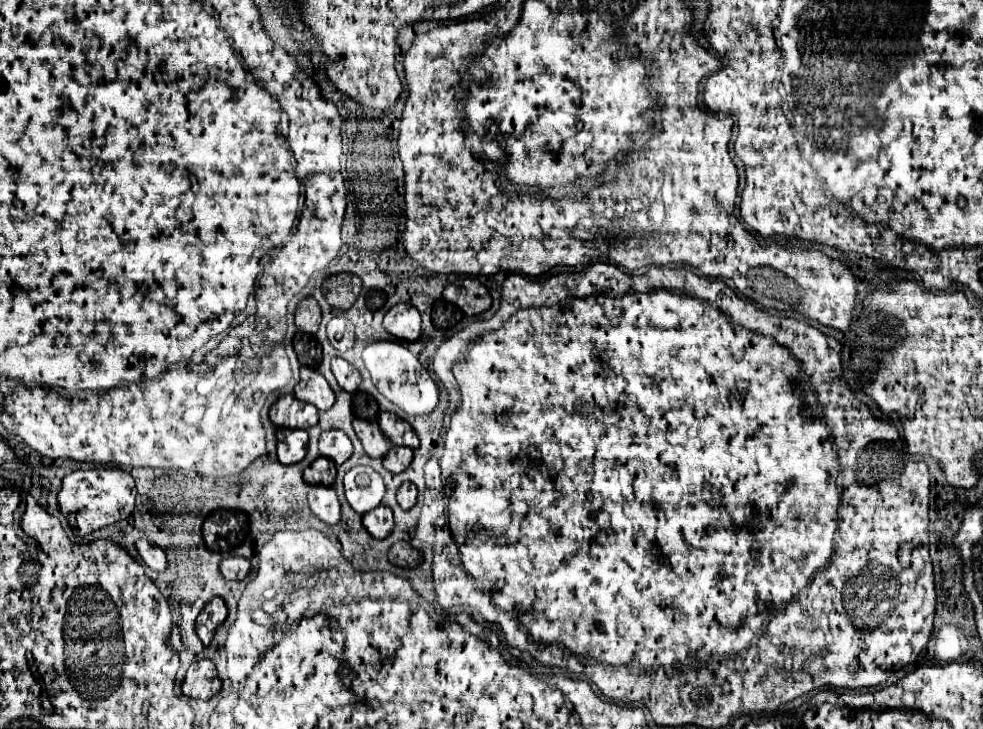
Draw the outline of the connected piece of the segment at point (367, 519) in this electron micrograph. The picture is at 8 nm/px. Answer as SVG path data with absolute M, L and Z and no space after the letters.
M379 505L377 509L371 509L369 513L363 515L363 527L375 537L375 539L385 539L393 531L393 511L389 507Z

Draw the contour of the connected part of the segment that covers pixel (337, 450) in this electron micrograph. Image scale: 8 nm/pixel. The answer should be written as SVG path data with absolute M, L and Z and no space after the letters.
M331 429L331 431L321 433L321 437L319 437L319 451L321 451L323 457L327 457L327 459L335 461L337 465L341 465L341 463L345 463L351 457L353 447L351 447L349 437L343 431Z

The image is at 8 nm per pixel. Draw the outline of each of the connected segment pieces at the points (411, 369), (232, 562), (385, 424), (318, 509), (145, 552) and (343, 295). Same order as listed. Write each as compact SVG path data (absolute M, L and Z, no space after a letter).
M393 341L373 343L363 351L363 361L369 375L373 375L371 379L377 385L379 393L387 397L391 403L395 403L397 407L401 407L405 413L423 415L423 413L431 413L437 407L439 403L437 383L431 379L431 375L419 363L419 359L401 343L393 343Z
M229 557L221 561L221 573L225 579L245 579L251 563L245 557Z
M379 413L377 423L393 445L403 445L403 447L409 447L409 449L419 447L419 439L417 439L415 431L401 417L397 417L393 413Z
M313 485L309 491L309 509L327 525L337 525L341 519L341 507L335 489L325 485Z
M139 539L135 545L137 545L139 555L147 563L147 567L151 567L153 571L165 571L167 569L167 555L159 545L151 543L149 539Z
M337 273L323 281L323 295L335 309L349 309L361 293L361 279L351 273Z

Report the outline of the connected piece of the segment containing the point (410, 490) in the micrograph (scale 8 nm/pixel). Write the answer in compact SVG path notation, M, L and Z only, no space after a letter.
M405 481L405 483L397 489L397 503L399 503L403 509L411 509L411 507L415 505L415 499L417 499L417 487L415 487L415 483Z

